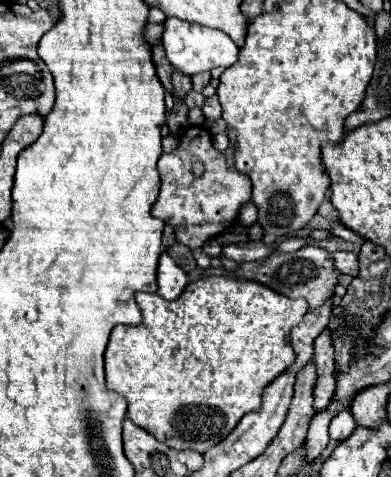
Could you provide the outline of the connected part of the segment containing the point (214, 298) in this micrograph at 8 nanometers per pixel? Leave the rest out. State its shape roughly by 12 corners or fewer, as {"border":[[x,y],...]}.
{"border":[[233,276],[135,292],[107,388],[201,454],[261,408],[309,308]]}

